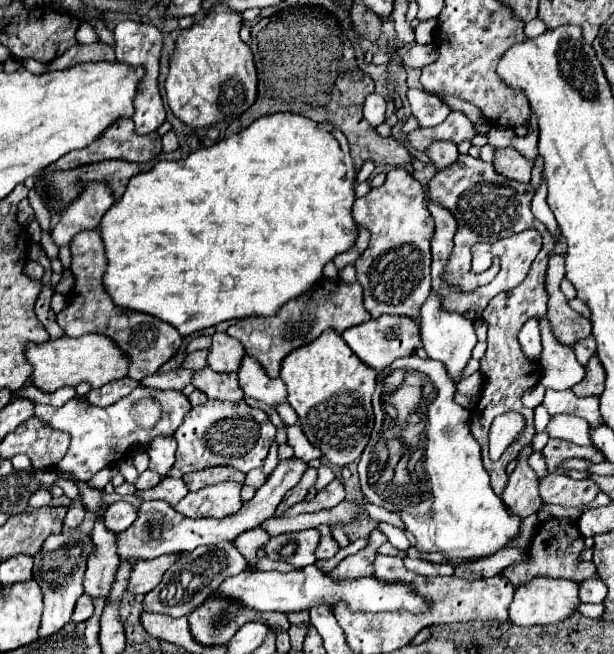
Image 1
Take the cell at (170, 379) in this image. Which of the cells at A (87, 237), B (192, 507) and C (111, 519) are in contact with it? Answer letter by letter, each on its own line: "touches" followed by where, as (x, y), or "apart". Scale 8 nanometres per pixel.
A: touches (148, 376)
B: apart
C: apart

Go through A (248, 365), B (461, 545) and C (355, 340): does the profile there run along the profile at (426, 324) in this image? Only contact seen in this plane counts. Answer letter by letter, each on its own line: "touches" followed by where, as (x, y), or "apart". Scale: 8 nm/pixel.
A: apart
B: touches (444, 367)
C: touches (420, 332)

